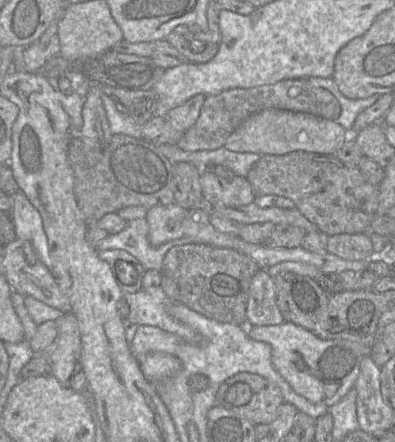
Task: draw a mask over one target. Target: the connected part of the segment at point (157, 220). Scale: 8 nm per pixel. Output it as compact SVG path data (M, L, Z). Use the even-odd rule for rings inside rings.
M177 203L149 208L145 219L149 224L150 244L157 247L168 241L184 237L182 223L187 212L187 209Z

